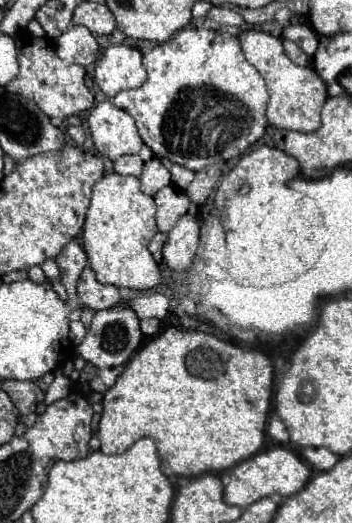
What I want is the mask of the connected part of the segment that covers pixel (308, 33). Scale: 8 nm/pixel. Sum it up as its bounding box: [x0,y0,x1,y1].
[281,24,319,56]

